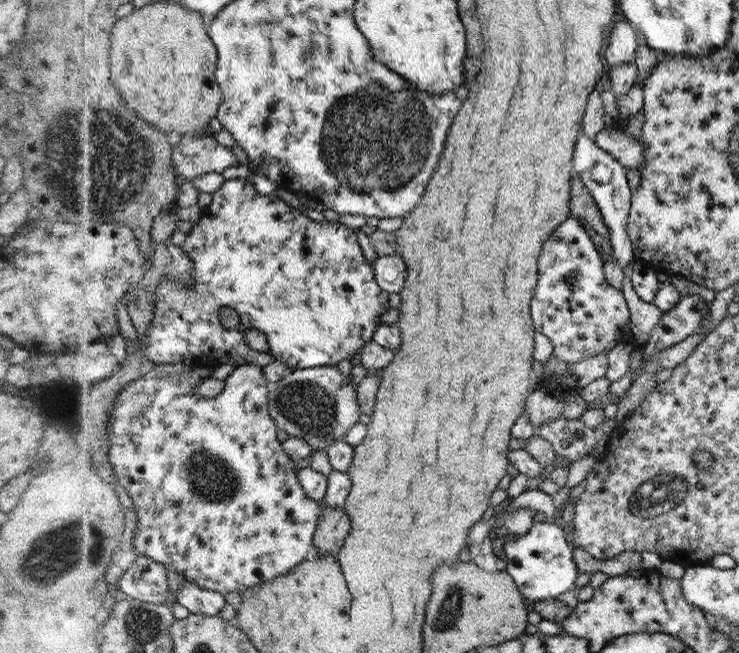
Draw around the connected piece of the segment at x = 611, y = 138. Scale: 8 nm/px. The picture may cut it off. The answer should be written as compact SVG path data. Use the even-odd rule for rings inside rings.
M620 119L616 123L616 128L620 130L608 132L607 129L603 129L600 131L594 138L595 143L620 162L624 169L641 172L644 169L643 152L645 150L640 138L634 138L630 133L625 133Z

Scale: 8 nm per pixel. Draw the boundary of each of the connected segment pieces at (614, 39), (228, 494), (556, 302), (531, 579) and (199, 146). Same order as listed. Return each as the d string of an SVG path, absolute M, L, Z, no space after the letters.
M618 19L609 31L608 46L604 49L607 66L635 63L638 34L625 19Z
M246 363L238 366L227 379L227 387L216 398L208 398L200 394L200 385L208 377L216 374L212 367L194 367L184 371L181 375L159 378L154 375L139 378L123 388L123 392L115 402L113 410L111 433L110 460L118 482L128 491L135 503L135 509L140 517L139 531L133 544L140 556L150 556L163 562L169 570L177 570L185 574L186 582L199 584L208 590L215 590L222 594L237 592L244 594L257 585L266 583L279 576L289 574L298 568L305 560L313 556L316 551L315 536L325 505L313 499L304 488L300 480L299 471L302 464L288 454L284 440L280 440L280 425L271 413L271 389L273 384L266 376L264 366L256 363Z
M569 217L552 236L543 244L543 250L539 256L540 278L536 287L535 299L532 300L532 320L535 320L536 332L544 334L552 343L551 356L559 357L559 360L574 364L589 356L599 355L618 346L620 342L636 343L630 328L631 314L626 298L621 290L617 290L604 278L604 265L602 258L592 242L592 238L586 234L582 226L578 226L578 219Z
M553 521L532 524L526 534L517 535L516 539L504 542L503 552L506 556L506 572L515 577L519 591L530 602L555 599L574 590L572 586L578 578L578 568L572 560L572 546L566 542L564 532L554 526Z
M212 132L184 136L175 146L172 158L176 172L184 182L192 182L210 172L223 173L228 168L240 166L238 156L231 148L220 144Z

